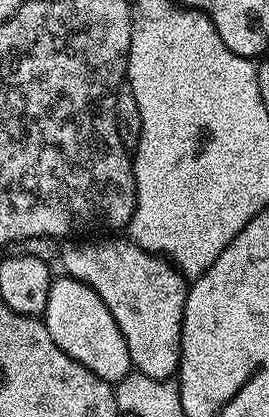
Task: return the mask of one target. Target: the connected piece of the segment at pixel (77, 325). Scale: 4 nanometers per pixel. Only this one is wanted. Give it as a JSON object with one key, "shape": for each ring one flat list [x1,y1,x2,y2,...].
{"shape":[[56,277,49,288,49,300,41,317,57,348,77,360,77,364,89,368,89,372,101,376,101,380,114,384,126,374,132,373,129,348,125,344,125,336,121,336,121,328,117,328,117,320,113,320,101,296,97,296,97,292,93,292,93,288,89,288,81,280]]}

